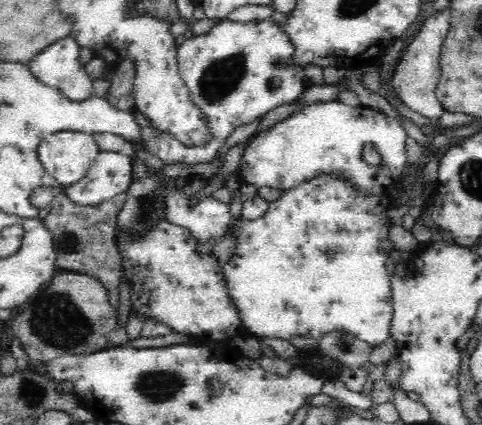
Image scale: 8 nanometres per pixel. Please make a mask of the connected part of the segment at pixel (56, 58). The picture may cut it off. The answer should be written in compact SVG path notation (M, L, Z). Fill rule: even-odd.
M68 36L64 40L50 44L48 48L44 48L28 66L40 82L56 88L65 96L66 100L74 102L87 100L93 96L93 79L85 72L85 64L80 61L81 48L76 40Z

